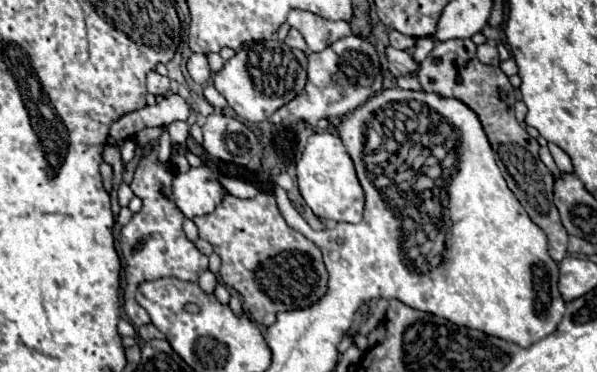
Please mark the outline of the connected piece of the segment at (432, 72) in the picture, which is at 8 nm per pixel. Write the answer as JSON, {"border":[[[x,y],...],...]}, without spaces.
{"border":[[[450,39],[436,43],[430,55],[422,61],[418,79],[424,91],[434,91],[442,97],[456,97],[478,113],[490,145],[498,153],[498,165],[510,183],[510,191],[518,197],[530,219],[546,233],[550,257],[554,261],[562,261],[566,257],[568,233],[554,205],[554,177],[538,157],[538,141],[532,139],[514,117],[514,87],[502,69],[482,65],[476,57],[476,45],[470,39]]]}

